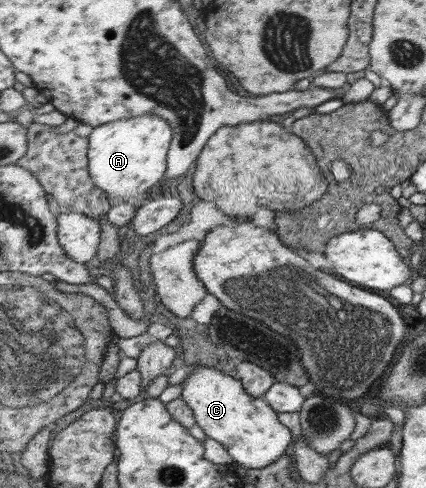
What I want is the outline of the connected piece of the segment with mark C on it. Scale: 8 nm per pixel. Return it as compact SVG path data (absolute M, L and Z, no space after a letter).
M195 364L198 367L192 374L187 377L181 384L184 386L182 396L184 401L194 410L198 426L205 432L207 437L218 441L233 458L238 466L249 468L268 468L285 457L285 452L293 440L291 430L279 422L277 411L263 397L255 397L246 391L241 379L235 379L226 372L216 370L214 366L205 364Z

